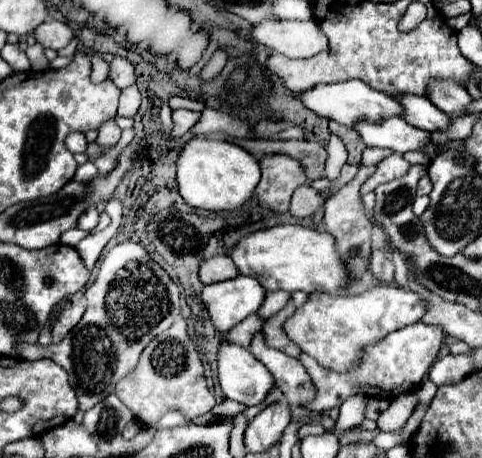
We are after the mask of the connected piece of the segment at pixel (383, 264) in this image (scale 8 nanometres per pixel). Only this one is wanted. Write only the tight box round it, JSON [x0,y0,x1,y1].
[370,249,394,283]

